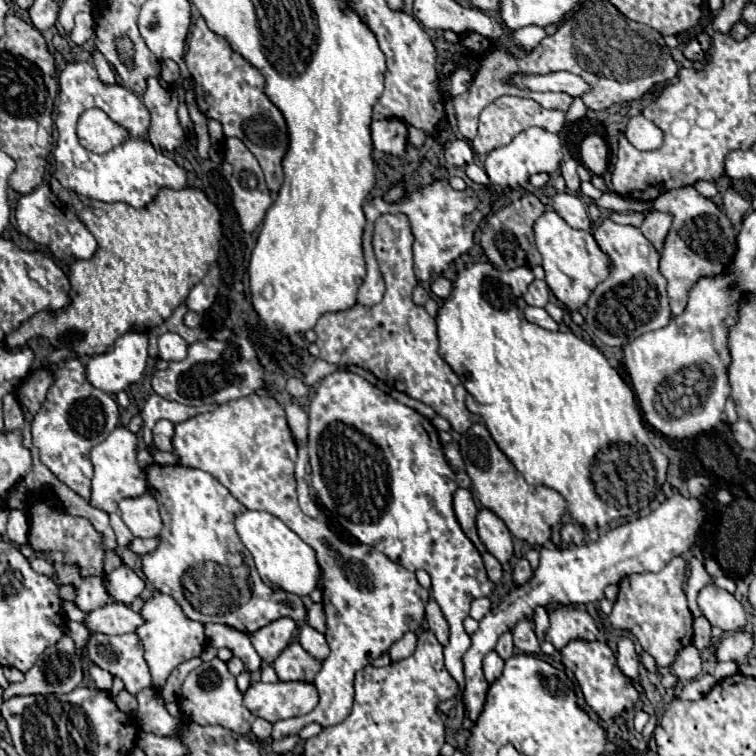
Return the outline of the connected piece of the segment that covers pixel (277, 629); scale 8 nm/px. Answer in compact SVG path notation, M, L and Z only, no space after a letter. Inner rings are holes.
M285 616L285 618L273 620L271 624L259 628L249 638L251 638L251 644L255 646L255 650L259 652L259 656L267 664L271 664L283 652L283 648L291 642L295 628L297 628L297 624Z

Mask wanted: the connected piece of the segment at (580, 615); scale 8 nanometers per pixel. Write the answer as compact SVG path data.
M549 606L551 626L545 636L557 650L561 650L571 640L595 640L597 626L595 620L581 608L575 606Z

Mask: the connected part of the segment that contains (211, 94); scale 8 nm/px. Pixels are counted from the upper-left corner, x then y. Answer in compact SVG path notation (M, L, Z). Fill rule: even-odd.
M201 16L195 20L185 62L195 80L195 100L199 110L207 118L219 120L225 136L239 138L255 154L263 168L267 188L277 194L283 182L281 158L287 150L287 126L283 114L263 92L265 78L243 56L239 56L223 36L211 32Z

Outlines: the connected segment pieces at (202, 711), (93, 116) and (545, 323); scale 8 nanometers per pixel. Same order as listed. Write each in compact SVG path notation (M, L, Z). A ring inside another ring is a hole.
M219 658L203 662L199 668L189 672L189 676L183 682L181 712L195 724L197 722L201 722L201 726L219 724L237 734L247 734L251 730L251 724L255 722L255 716L243 706L243 694L235 684L235 676L227 670L227 664L221 662Z
M89 108L79 116L77 136L83 148L95 154L105 154L111 148L127 142L129 132L121 124L115 124L103 110Z
M527 306L525 308L525 318L531 322L531 324L537 324L545 330L559 330L559 324L543 310L543 308L535 308L535 306Z

